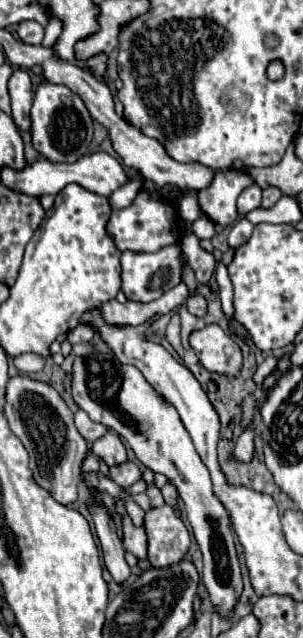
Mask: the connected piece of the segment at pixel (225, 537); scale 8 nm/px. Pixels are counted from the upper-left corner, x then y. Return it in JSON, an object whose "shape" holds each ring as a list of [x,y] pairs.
{"shape":[[[113,352],[77,356],[73,360],[71,376],[71,396],[75,404],[85,410],[93,422],[101,422],[121,434],[143,466],[151,468],[155,474],[165,474],[175,484],[203,554],[201,576],[211,602],[223,616],[229,616],[243,590],[229,514],[213,494],[209,470],[197,456],[177,410],[149,386],[137,368],[121,364]]]}

